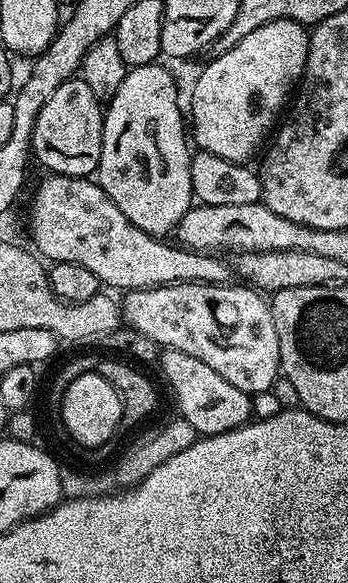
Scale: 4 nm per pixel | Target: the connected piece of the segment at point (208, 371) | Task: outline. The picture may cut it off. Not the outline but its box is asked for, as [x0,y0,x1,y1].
[160,348,251,436]

